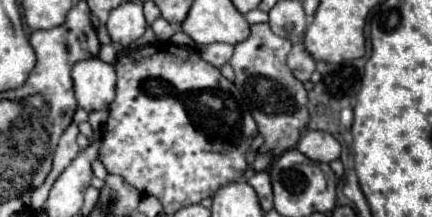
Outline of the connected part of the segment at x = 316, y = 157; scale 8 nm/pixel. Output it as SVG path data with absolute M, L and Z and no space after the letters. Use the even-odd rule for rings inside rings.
M308 130L296 146L302 154L306 154L312 162L332 162L340 158L340 144L328 132L314 132Z

